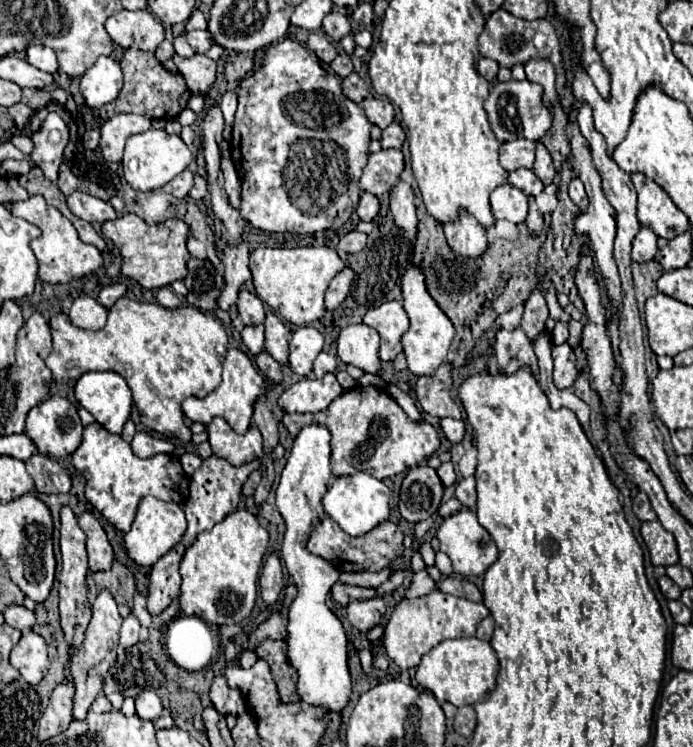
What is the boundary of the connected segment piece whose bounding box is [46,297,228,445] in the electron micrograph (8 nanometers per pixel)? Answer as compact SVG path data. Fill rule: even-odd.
M122 297L108 311L108 323L100 331L80 329L72 325L68 315L60 311L50 319L50 329L52 329L52 351L46 357L46 365L52 371L56 383L78 379L88 371L116 371L126 379L134 397L134 405L140 411L140 421L148 429L154 429L166 437L176 437L184 445L192 445L192 433L184 423L180 403L182 399L192 397L196 393L210 393L220 385L228 335L219 320L208 319L200 309L192 309L190 306L166 309L158 303L138 303L128 297Z

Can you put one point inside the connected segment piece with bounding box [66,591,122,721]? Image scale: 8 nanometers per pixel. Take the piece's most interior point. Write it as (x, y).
(97, 653)

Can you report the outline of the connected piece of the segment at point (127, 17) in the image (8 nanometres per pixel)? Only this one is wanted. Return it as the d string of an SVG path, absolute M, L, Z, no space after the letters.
M128 11L112 15L106 21L106 31L116 45L122 49L144 49L154 51L164 41L164 27L148 11Z

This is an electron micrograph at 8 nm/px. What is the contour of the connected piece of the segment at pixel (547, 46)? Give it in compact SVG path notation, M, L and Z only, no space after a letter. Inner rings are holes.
M504 9L494 11L484 27L484 33L480 35L480 55L498 61L500 67L512 67L516 63L526 63L528 59L534 57L550 57L552 63L556 65L556 91L560 97L560 103L564 105L566 111L570 111L572 107L572 91L570 87L566 87L566 77L564 77L564 69L562 69L562 59L560 59L560 45L558 45L558 35L554 31L554 27L546 21L546 19L536 19L536 21L526 21L526 19L518 19L514 15L510 15ZM540 33L540 45L534 43L534 35Z

